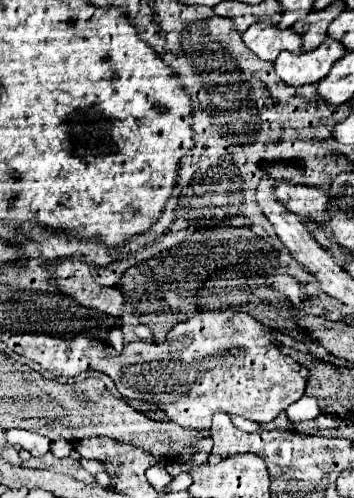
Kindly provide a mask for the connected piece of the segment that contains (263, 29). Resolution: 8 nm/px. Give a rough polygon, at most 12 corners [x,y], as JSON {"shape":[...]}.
{"shape":[[264,18],[242,34],[258,58],[302,52],[304,38]]}

